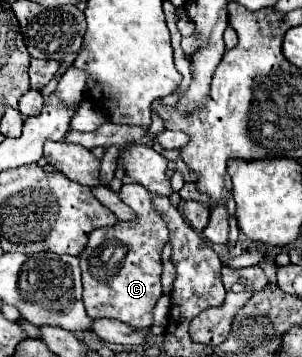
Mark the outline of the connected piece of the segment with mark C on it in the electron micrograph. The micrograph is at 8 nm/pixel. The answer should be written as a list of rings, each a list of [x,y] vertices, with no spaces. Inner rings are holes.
[[[126,183],[120,199],[136,209],[134,221],[120,221],[114,227],[96,229],[80,253],[84,305],[92,319],[118,319],[136,329],[152,327],[152,309],[162,297],[162,247],[168,243],[168,227],[152,205],[152,195],[138,183]]]

